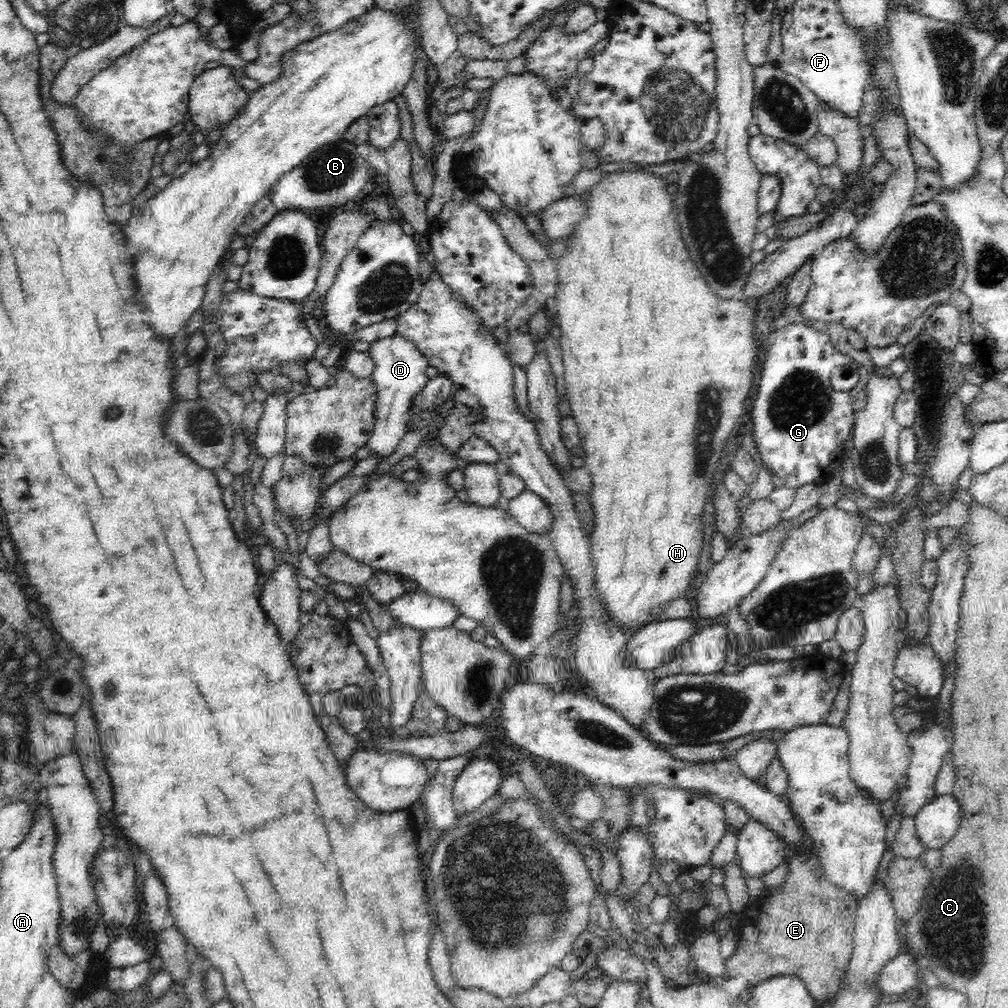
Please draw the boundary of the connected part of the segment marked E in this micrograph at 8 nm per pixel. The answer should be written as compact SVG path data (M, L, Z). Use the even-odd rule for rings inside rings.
M799 851L787 863L789 871L785 881L776 888L770 888L767 895L748 904L738 919L739 930L735 931L737 945L731 957L725 960L727 974L728 977L744 976L752 985L774 976L798 977L817 1003L828 1006L838 994L838 984L845 976L853 953L853 932L859 902L846 889L826 878L819 860L810 851Z

